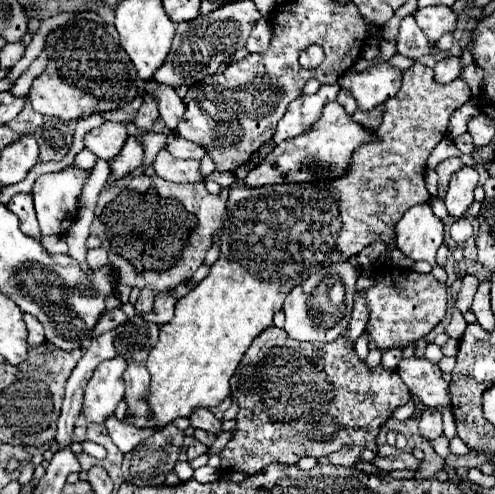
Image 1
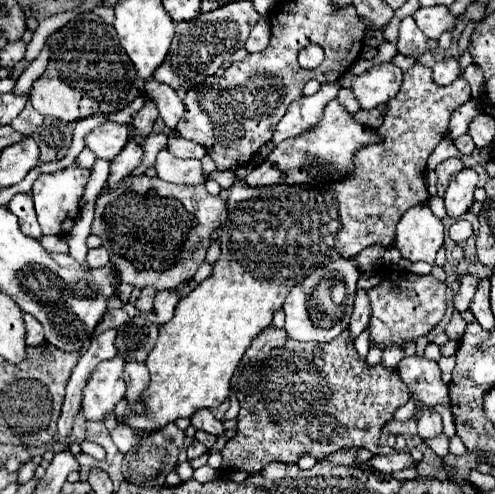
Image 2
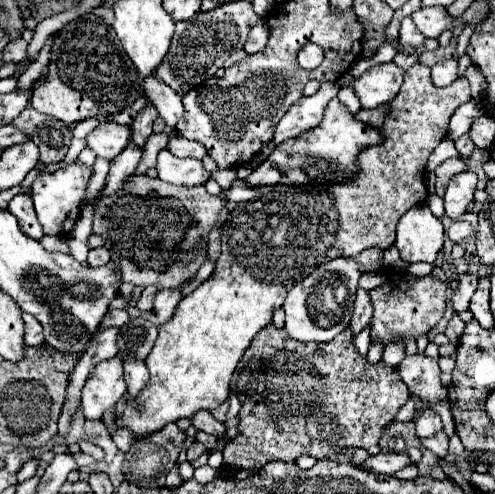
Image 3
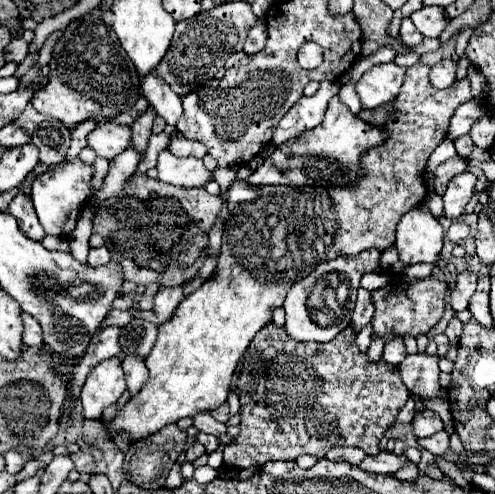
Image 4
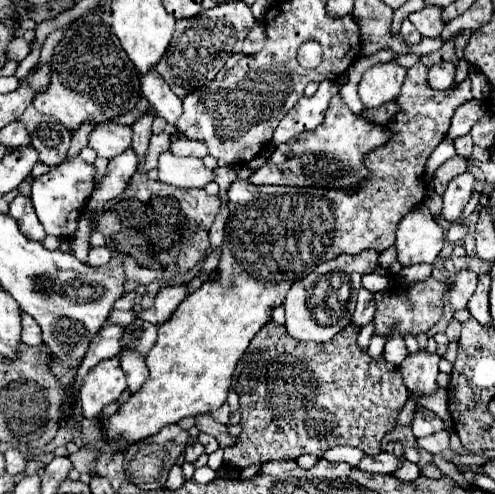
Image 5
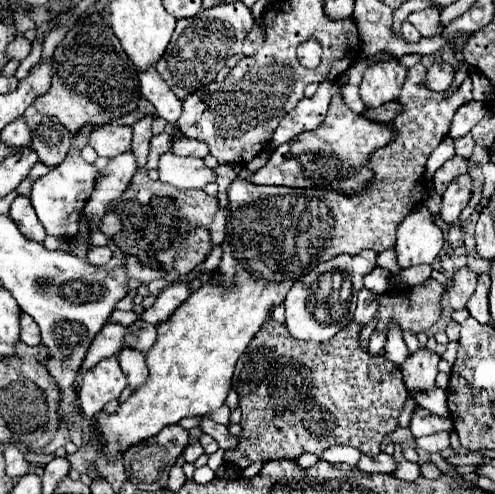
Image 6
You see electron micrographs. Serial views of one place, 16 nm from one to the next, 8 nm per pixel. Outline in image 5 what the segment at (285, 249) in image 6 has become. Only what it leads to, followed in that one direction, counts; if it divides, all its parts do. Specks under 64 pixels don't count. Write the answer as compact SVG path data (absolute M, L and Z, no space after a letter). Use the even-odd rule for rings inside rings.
M418 62L408 68L400 98L396 104L400 106L398 120L388 122L392 130L392 140L382 148L376 148L366 158L366 168L370 168L372 176L362 184L358 192L346 194L340 190L324 190L324 188L290 188L290 186L254 186L248 180L234 180L228 188L228 222L226 236L222 242L222 258L218 264L218 280L210 284L202 284L196 292L176 308L176 312L158 326L158 340L146 356L146 366L150 370L148 380L140 386L136 394L132 394L114 416L100 414L96 420L104 432L106 442L110 444L112 454L124 450L130 444L136 444L148 436L158 434L164 426L176 424L184 416L200 416L218 410L228 396L234 366L240 356L246 352L252 336L266 324L272 316L272 310L280 306L296 280L312 272L316 264L336 258L338 254L360 254L366 248L382 252L394 246L396 226L400 220L422 202L426 192L426 160L434 152L434 148L446 138L450 120L458 106L472 100L470 80L466 78L454 90L436 92L428 88L426 82L428 68Z

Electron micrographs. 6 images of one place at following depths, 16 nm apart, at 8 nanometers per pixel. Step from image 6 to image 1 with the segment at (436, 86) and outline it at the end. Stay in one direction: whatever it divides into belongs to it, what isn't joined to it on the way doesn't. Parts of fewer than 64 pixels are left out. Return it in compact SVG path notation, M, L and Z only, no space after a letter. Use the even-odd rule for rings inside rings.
M444 58L434 66L434 80L438 84L450 84L452 80L456 80L460 76L460 58Z

